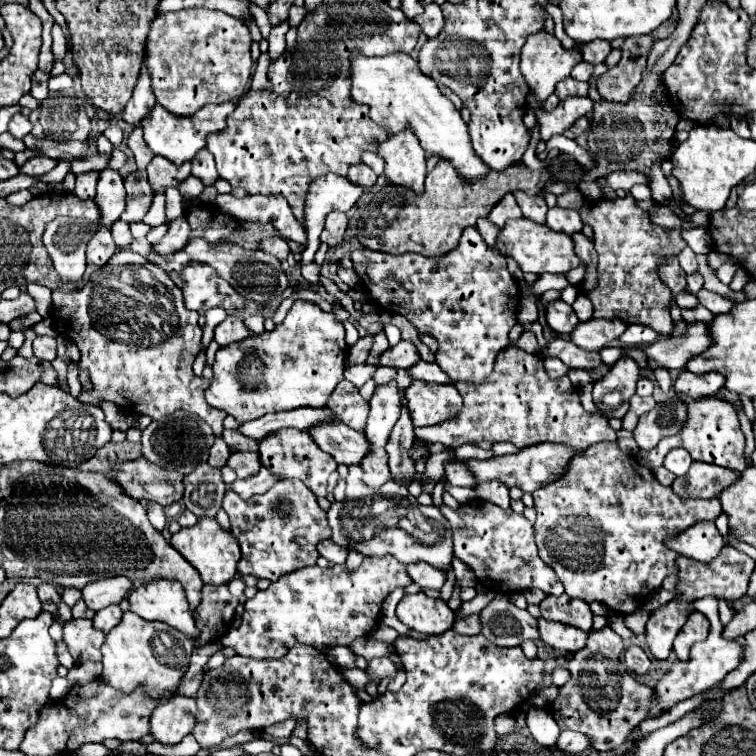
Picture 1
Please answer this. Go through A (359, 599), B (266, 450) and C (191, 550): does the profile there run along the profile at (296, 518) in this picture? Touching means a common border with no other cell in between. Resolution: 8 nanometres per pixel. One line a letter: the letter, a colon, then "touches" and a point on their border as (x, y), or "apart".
A: touches (293, 571)
B: touches (304, 484)
C: touches (239, 548)

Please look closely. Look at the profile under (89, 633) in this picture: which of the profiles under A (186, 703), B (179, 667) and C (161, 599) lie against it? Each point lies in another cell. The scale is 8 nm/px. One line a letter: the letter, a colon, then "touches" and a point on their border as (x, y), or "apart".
A: apart
B: touches (101, 647)
C: apart

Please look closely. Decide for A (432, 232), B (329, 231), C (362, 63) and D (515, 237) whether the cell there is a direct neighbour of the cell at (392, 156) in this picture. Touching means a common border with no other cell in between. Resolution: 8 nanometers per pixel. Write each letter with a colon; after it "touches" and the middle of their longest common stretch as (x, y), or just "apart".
A: touches (408, 186)
B: apart
C: touches (415, 136)
D: apart

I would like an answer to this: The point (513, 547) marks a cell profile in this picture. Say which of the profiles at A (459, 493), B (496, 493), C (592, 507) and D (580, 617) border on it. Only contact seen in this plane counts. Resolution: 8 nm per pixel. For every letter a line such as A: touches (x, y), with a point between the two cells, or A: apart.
A: touches (468, 502)
B: touches (494, 503)
C: touches (546, 562)
D: touches (555, 595)

